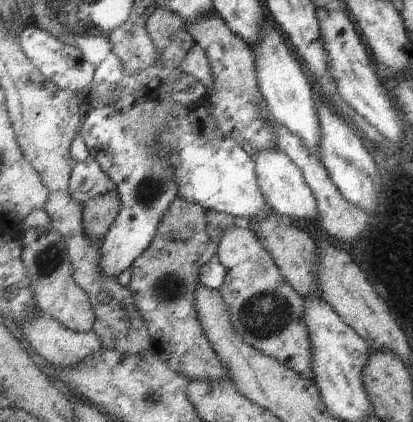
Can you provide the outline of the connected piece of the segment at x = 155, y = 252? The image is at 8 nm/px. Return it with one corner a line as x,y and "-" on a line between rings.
185,198
174,199
169,205
166,215
156,228
154,237
149,247
138,256
129,269
131,282
127,287
133,295
133,303
148,324
151,350
175,372
186,377
209,382
228,378
227,367
218,359
218,354
213,350
210,340
203,332
198,319
197,307
195,305
195,293
200,279
202,265
216,258
217,247
224,230
234,228
235,216
218,213
206,209
200,204
189,202

